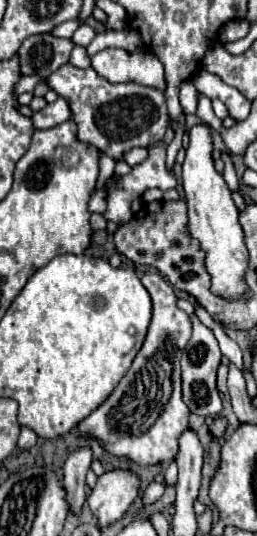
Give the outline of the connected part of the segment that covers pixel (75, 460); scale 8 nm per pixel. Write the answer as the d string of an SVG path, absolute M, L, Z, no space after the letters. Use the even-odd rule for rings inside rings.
M78 446L64 462L64 488L68 490L68 502L72 512L80 512L86 500L86 472L90 470L92 450L88 446Z

